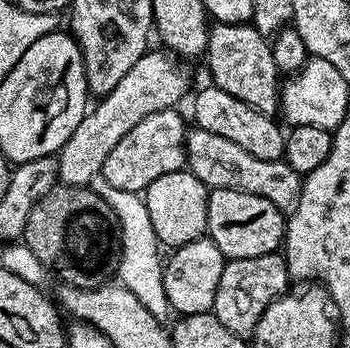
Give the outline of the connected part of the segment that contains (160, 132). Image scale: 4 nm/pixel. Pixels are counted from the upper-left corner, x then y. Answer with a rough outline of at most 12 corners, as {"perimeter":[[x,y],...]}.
{"perimeter":[[178,109],[145,116],[113,147],[103,176],[139,194],[187,164]]}

